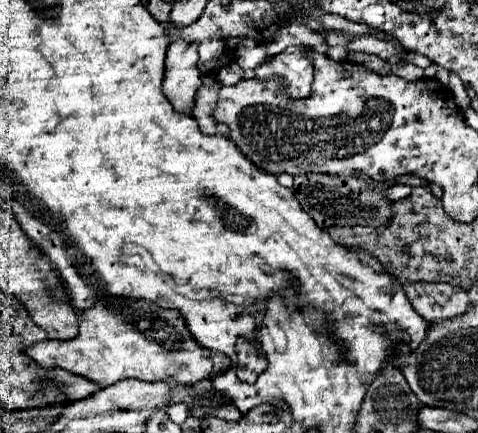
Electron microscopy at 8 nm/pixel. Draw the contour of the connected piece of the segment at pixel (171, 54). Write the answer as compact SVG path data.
M196 41L170 43L166 53L166 71L162 93L178 113L192 113L196 93L202 85L202 73L196 69Z

